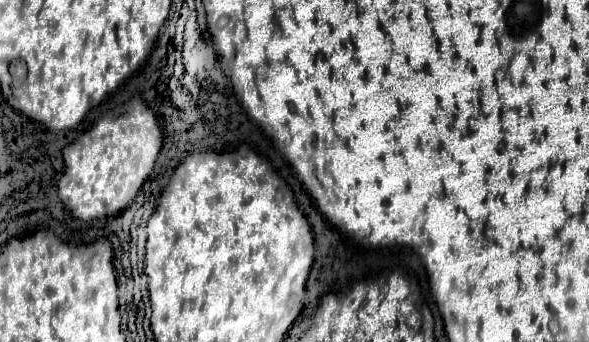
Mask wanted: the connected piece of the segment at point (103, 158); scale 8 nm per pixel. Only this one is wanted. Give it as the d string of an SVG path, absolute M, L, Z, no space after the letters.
M135 94L131 100L109 110L69 150L63 150L65 172L59 180L59 198L75 218L91 220L113 216L133 202L135 194L151 174L161 150L161 128L153 110Z

